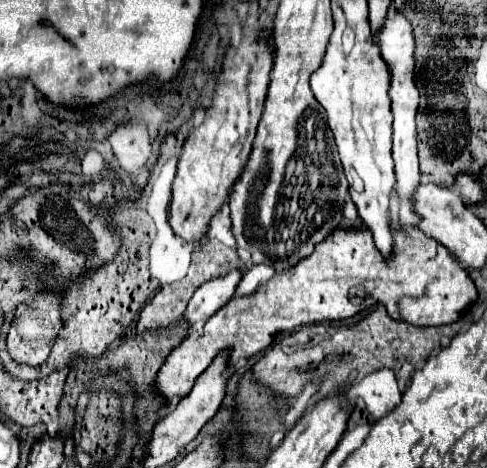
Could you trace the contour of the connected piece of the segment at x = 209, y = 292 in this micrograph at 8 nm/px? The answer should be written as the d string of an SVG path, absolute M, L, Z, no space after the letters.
M232 271L224 277L218 277L218 279L212 279L208 283L200 285L182 315L184 321L190 327L204 323L210 315L214 315L218 309L222 309L232 299L240 279L242 279L242 273Z

